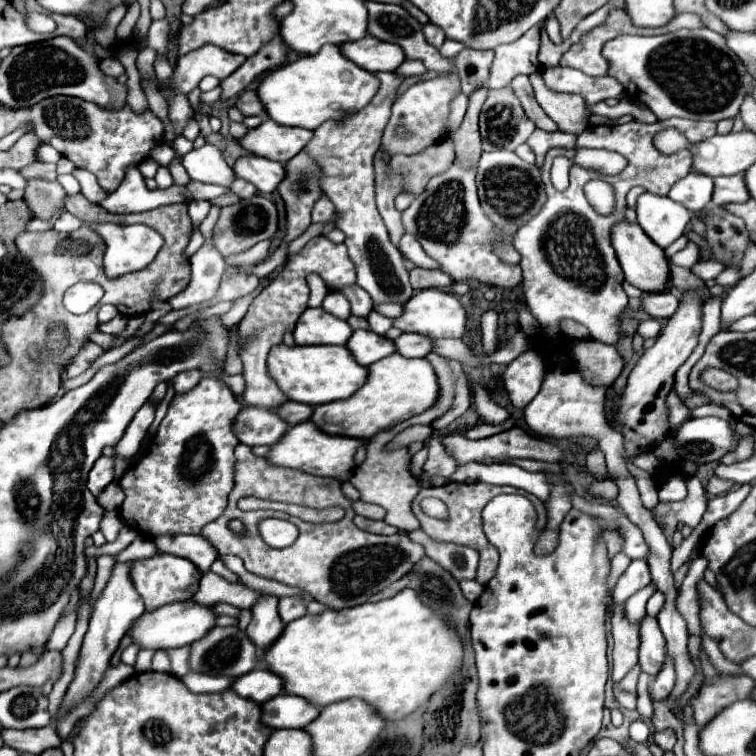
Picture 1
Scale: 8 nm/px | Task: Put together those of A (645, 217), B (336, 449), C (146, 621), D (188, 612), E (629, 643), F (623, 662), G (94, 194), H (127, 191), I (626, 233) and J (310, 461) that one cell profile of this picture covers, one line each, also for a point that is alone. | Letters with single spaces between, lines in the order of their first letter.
A
B J
C D
E F
G
H
I

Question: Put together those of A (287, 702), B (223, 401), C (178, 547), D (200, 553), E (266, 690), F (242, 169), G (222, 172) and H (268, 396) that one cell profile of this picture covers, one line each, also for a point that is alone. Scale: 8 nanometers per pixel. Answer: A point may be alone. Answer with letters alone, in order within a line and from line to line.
A
B
C D
E
F
G
H

